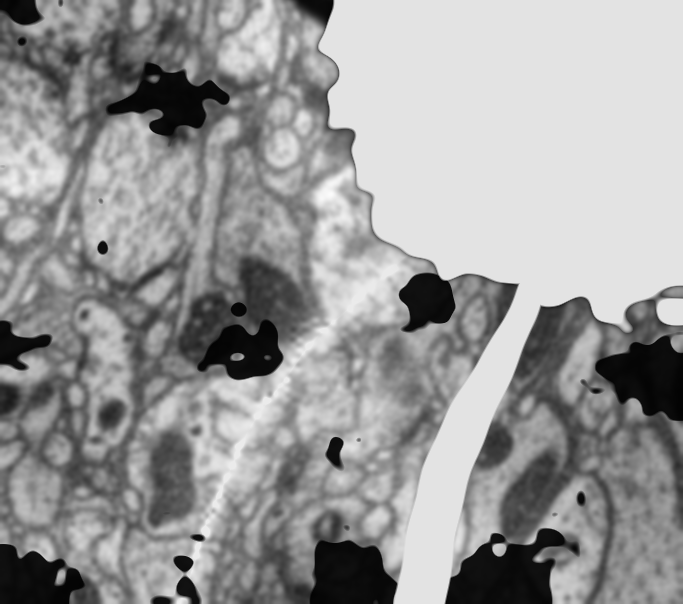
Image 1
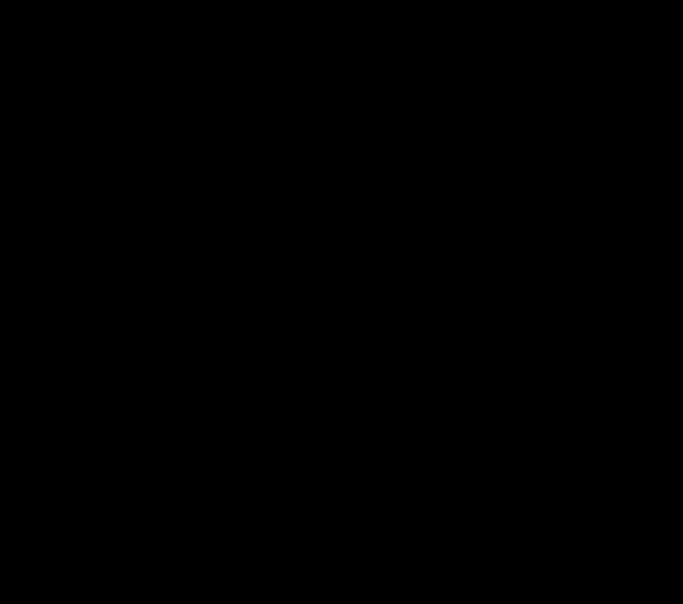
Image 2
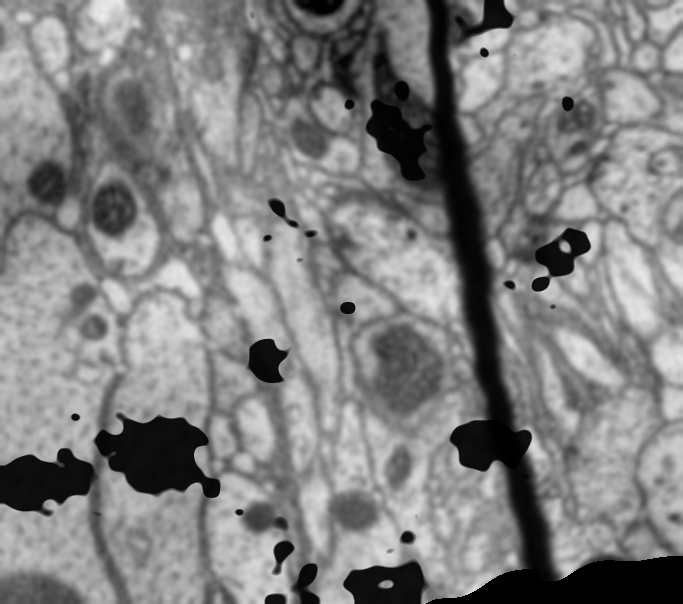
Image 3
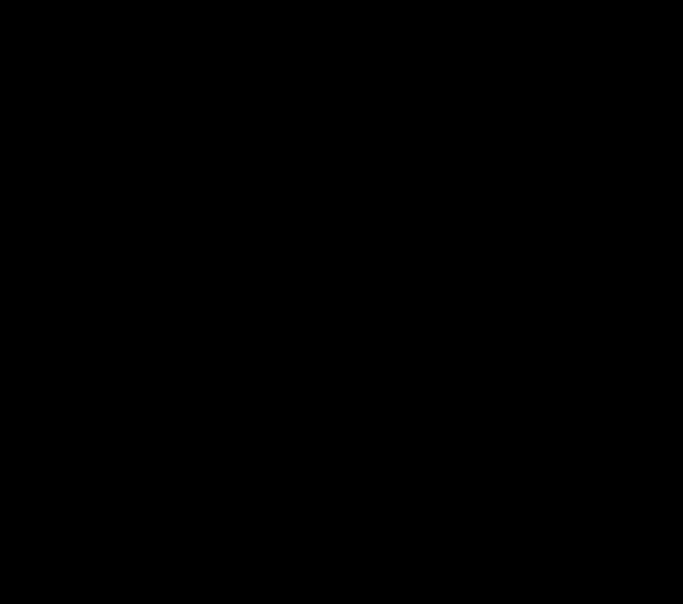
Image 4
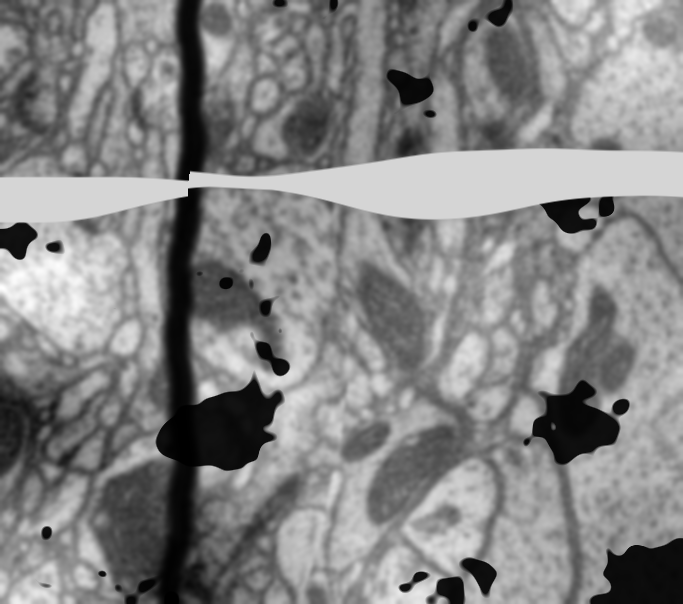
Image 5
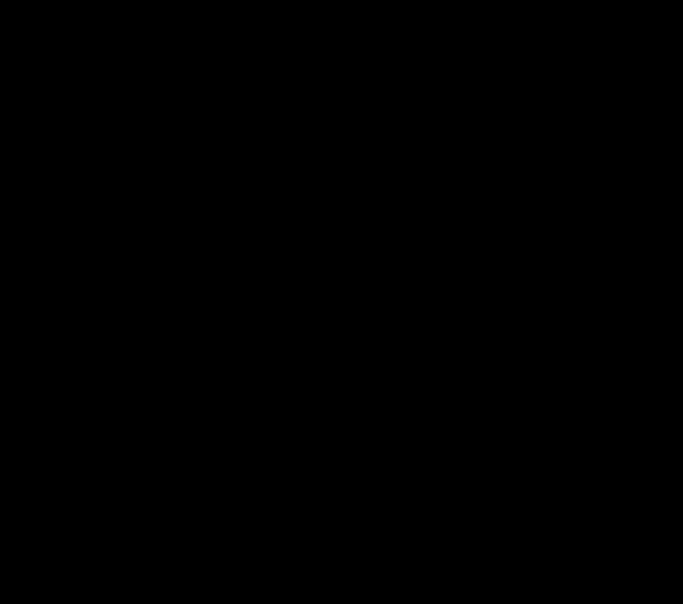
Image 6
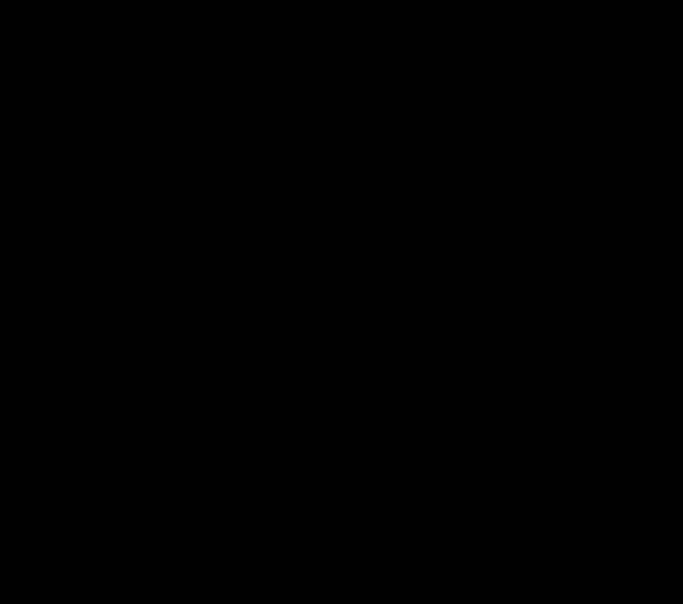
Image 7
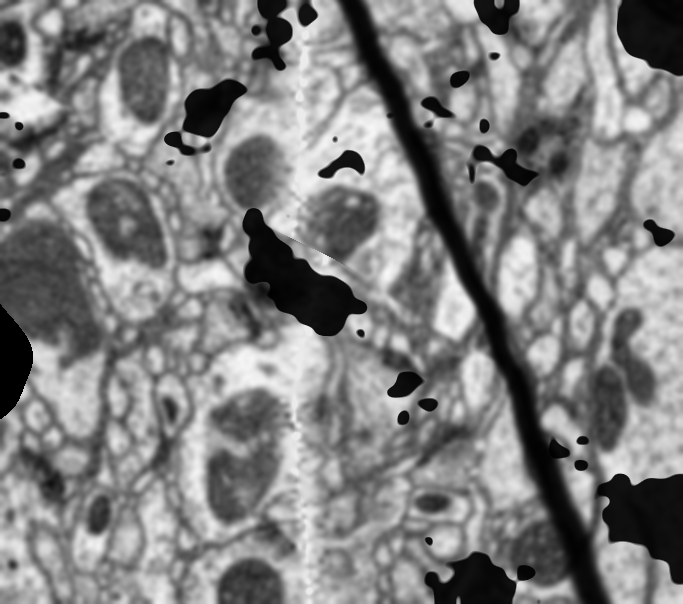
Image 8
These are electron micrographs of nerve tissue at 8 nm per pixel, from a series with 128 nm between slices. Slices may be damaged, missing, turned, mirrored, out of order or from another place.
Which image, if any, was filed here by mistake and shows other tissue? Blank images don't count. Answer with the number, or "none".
none

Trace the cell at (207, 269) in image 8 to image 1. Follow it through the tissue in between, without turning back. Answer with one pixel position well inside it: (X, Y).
(157, 292)

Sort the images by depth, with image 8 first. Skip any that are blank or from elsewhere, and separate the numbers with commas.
8, 5, 1, 3

